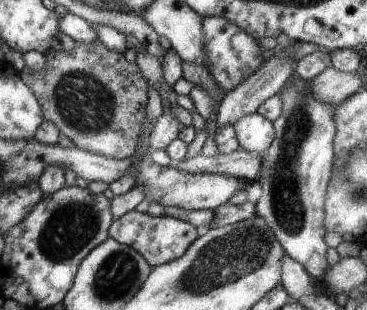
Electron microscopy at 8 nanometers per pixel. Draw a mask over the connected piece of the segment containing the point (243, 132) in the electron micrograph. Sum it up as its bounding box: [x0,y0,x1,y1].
[235,113,275,155]

